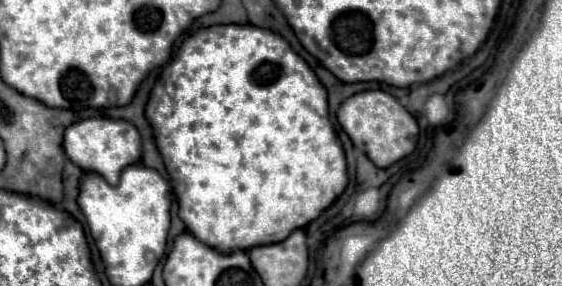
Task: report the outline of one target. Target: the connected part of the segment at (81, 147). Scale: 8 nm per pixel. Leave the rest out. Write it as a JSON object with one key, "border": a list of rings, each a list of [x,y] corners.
{"border":[[[86,118],[66,128],[64,150],[66,150],[66,156],[84,172],[100,174],[110,184],[116,184],[120,178],[120,172],[126,166],[140,162],[142,140],[140,140],[140,132],[136,130],[136,126],[126,120]]]}

